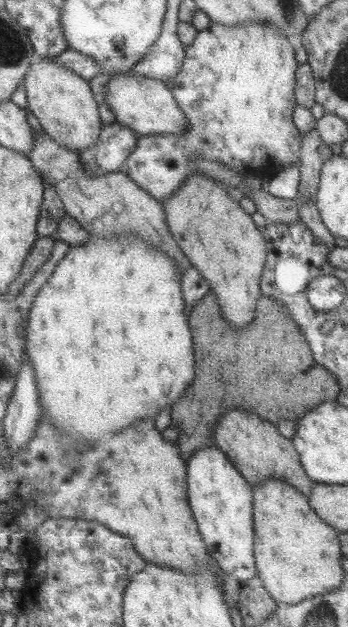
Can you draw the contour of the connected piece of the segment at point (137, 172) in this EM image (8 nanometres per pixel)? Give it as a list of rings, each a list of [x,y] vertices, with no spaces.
[[[211,22],[209,27],[201,29],[195,34],[193,41],[188,46],[184,46],[184,59],[181,63],[181,69],[177,72],[172,79],[173,98],[177,102],[177,106],[181,109],[181,112],[185,114],[185,122],[187,122],[187,131],[183,135],[151,135],[151,136],[138,136],[137,143],[133,151],[130,152],[128,159],[125,159],[124,165],[121,167],[121,171],[125,172],[129,179],[132,179],[137,186],[142,190],[147,191],[153,199],[156,199],[159,203],[165,202],[177,188],[181,187],[181,182],[189,176],[189,174],[202,173],[201,169],[197,169],[197,165],[194,163],[194,159],[205,159],[206,161],[217,161],[225,166],[233,168],[233,170],[239,173],[251,173],[263,179],[267,175],[281,170],[285,166],[292,165],[298,162],[299,148],[301,147],[301,135],[299,130],[294,126],[292,121],[293,108],[296,106],[294,98],[294,85],[295,85],[295,69],[297,69],[297,63],[295,62],[295,55],[293,54],[293,46],[287,36],[283,34],[279,29],[276,29],[271,23],[241,23],[236,27],[224,27],[219,23]]]

